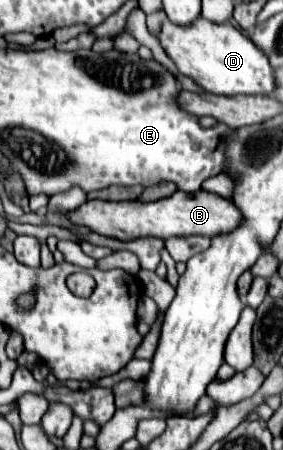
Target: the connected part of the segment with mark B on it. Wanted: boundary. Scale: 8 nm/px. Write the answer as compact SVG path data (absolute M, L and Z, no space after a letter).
M175 192L173 196L157 202L103 202L91 200L85 202L75 212L67 214L75 224L87 226L89 230L111 236L123 242L137 240L137 238L187 238L187 236L207 236L215 238L221 234L229 234L243 224L243 214L233 204L233 200L217 196L213 192L193 192L185 196L183 192Z

